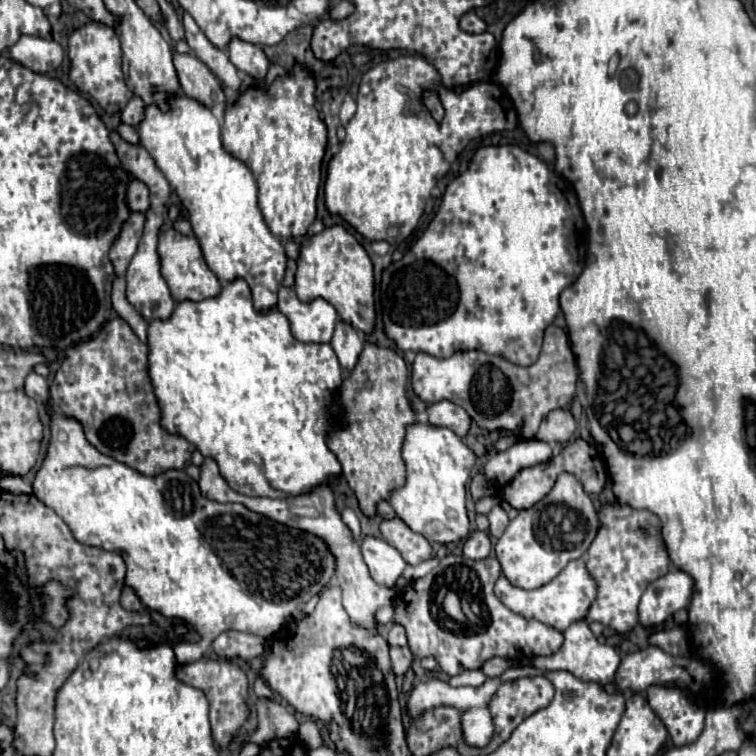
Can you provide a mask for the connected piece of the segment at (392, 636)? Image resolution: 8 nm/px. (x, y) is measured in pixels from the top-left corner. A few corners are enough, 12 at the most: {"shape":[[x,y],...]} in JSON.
{"shape":[[393,625],[387,633],[389,645],[407,645],[405,631]]}

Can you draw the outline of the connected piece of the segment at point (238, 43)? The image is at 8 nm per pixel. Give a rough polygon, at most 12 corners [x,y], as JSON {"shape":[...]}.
{"shape":[[233,37],[227,53],[239,71],[265,79],[269,59],[261,45]]}

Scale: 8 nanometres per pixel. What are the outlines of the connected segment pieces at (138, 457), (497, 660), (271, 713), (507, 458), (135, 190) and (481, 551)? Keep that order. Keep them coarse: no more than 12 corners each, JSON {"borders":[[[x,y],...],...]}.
{"borders":[[[121,317],[65,351],[51,399],[93,447],[155,477],[195,445],[161,429]],[[503,657],[487,659],[481,671],[487,677],[497,677],[509,667]],[[257,699],[259,727],[251,741],[299,731],[299,721],[277,699]],[[521,439],[493,455],[483,473],[505,487],[517,471],[547,463],[553,453],[539,439]],[[133,179],[127,187],[127,207],[145,213],[149,189]],[[477,515],[475,531],[463,543],[467,559],[485,559],[491,551],[489,521]]]}

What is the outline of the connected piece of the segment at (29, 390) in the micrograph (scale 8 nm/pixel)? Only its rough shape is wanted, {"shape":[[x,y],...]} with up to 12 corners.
{"shape":[[29,373],[25,393],[37,403],[49,405],[45,377]]}

